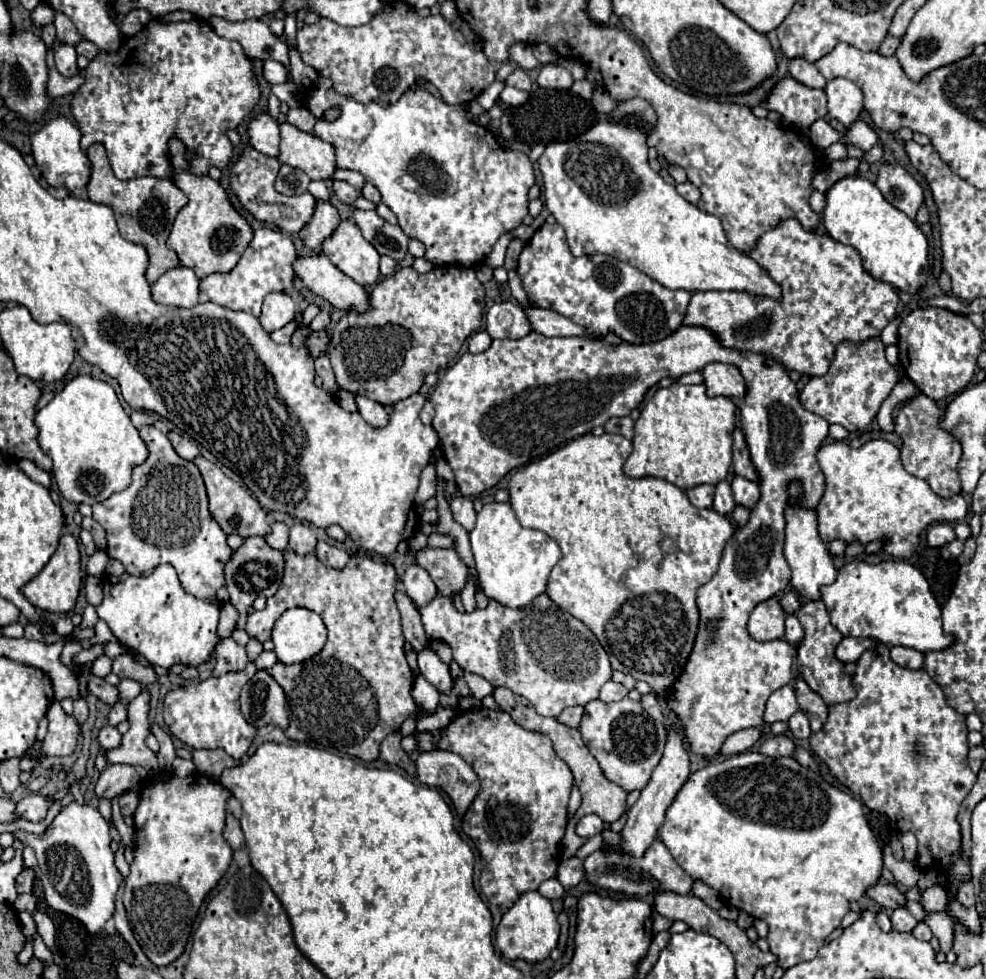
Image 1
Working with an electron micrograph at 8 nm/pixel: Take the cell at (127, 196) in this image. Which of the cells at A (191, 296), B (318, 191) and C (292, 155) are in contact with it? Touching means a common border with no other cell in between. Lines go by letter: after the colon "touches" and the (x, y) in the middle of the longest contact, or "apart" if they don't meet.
A: touches (163, 273)
B: apart
C: apart

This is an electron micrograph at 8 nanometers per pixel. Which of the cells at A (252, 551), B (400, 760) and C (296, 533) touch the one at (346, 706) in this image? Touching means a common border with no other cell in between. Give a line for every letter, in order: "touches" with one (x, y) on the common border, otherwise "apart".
A: touches (282, 576)
B: touches (382, 741)
C: touches (299, 554)

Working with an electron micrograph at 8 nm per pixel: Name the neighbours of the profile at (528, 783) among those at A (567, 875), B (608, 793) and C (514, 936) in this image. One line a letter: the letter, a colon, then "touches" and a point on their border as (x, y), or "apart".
A: touches (557, 868)
B: touches (544, 735)
C: touches (519, 897)

